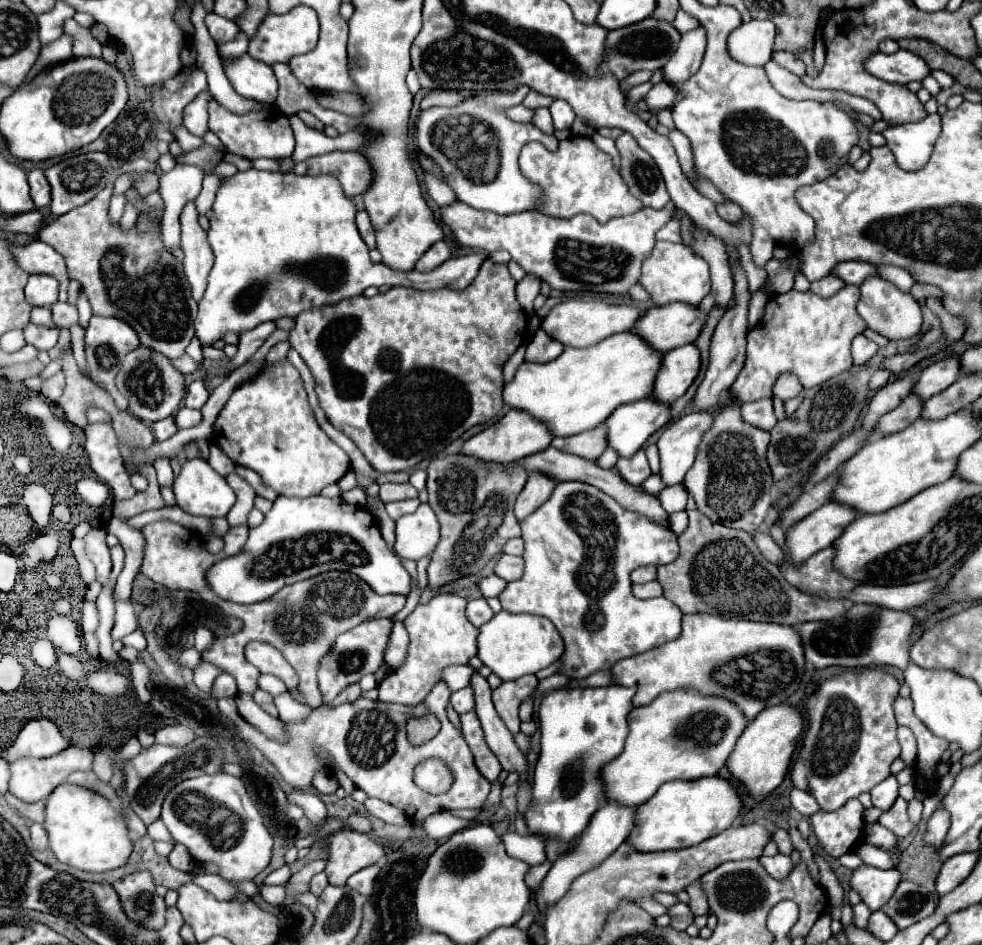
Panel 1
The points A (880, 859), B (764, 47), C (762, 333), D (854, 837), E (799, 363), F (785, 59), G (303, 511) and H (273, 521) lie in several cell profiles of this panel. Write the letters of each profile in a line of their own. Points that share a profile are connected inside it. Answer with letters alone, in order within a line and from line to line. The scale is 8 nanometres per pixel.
A
B
C E
D
F
G H

